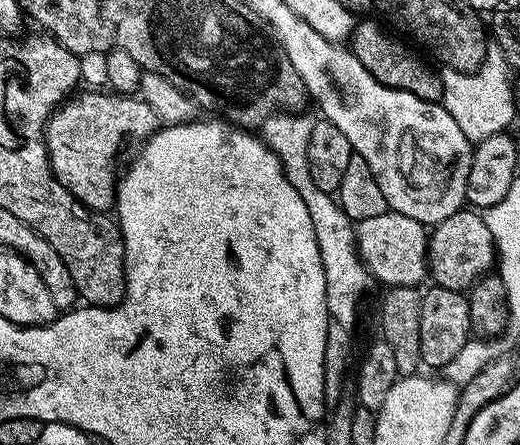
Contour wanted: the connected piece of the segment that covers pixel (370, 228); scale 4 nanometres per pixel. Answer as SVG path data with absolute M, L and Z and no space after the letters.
M384 211L379 217L367 217L355 227L357 255L374 280L390 287L420 288L429 275L429 237L426 224L415 217L403 217L398 211Z

